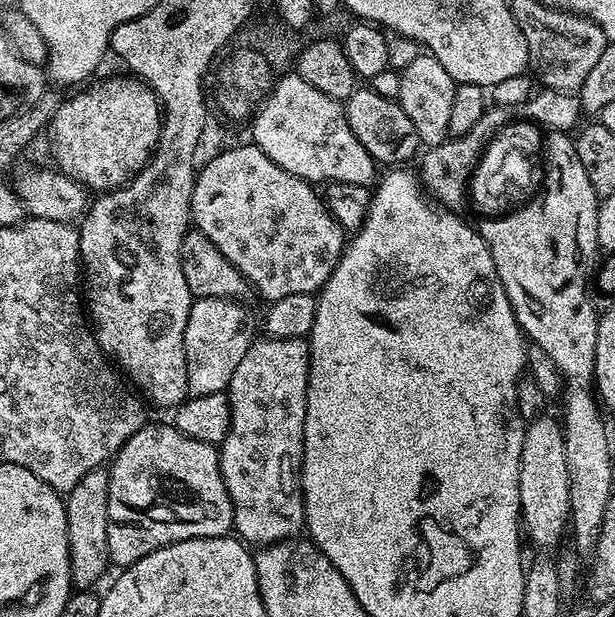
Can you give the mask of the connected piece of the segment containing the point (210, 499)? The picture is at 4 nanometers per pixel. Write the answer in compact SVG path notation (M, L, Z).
M145 423L112 457L108 471L108 559L121 569L159 548L183 540L226 536L233 531L232 499L220 473L217 445L186 438L171 423Z

